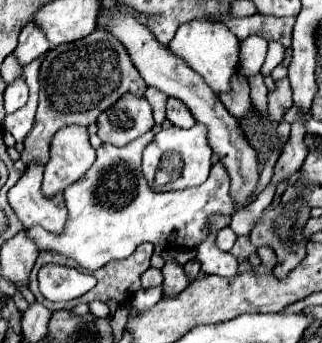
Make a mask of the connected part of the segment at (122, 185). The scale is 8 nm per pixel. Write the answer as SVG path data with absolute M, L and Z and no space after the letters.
M153 131L141 135L139 139L127 143L125 147L115 147L115 145L101 145L97 149L97 159L91 165L91 171L87 171L81 179L77 179L73 185L69 185L65 193L65 205L69 211L67 223L63 233L49 233L43 227L35 225L29 227L25 233L29 239L35 241L39 253L57 253L65 255L73 261L77 261L83 269L87 271L97 271L105 263L113 259L125 259L129 257L141 243L153 243L153 245L163 245L167 249L195 249L199 243L205 239L207 233L207 219L215 213L225 213L233 215L235 205L229 195L229 175L221 163L215 163L211 167L211 173L205 183L199 187L189 187L181 191L153 191L139 167L139 155L143 149L153 141Z

